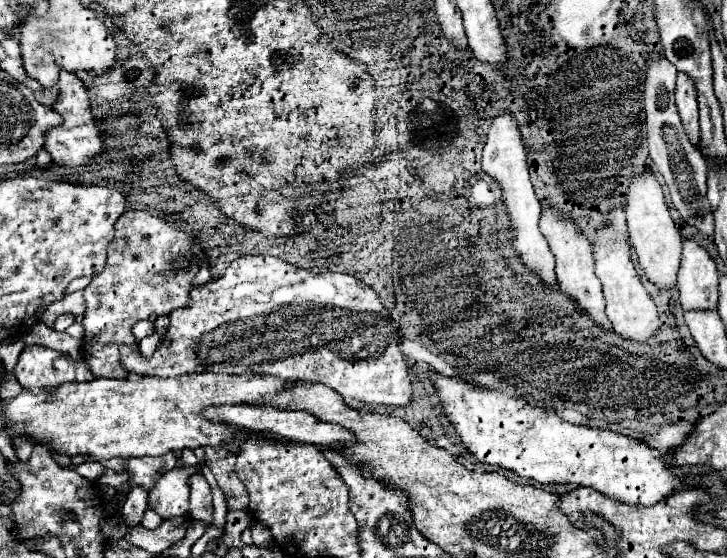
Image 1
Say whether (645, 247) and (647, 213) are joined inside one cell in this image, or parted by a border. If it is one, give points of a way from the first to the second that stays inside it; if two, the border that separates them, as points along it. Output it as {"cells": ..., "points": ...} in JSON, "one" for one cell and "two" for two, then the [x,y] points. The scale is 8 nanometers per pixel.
{"cells":"one","points":[[649,230]]}

